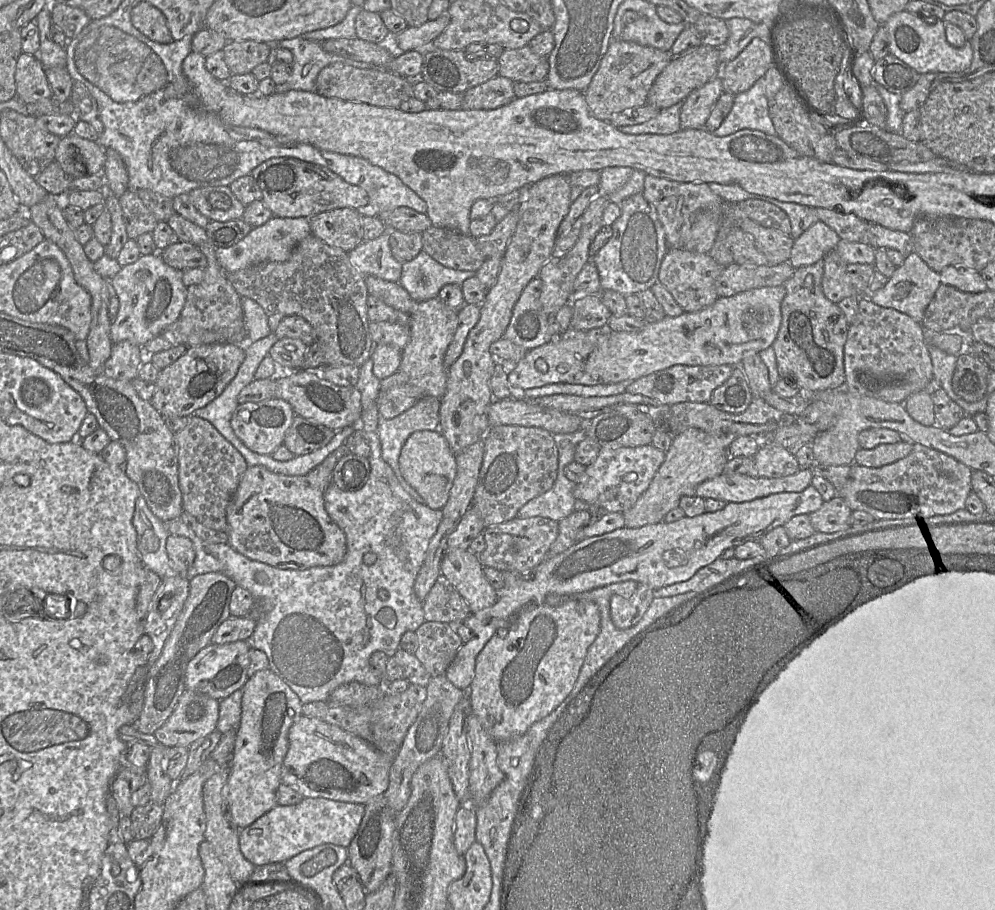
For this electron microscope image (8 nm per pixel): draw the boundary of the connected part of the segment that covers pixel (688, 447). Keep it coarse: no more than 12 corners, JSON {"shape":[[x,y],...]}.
{"shape":[[688,428],[665,460],[625,527],[663,521],[699,484],[724,473],[728,451]]}

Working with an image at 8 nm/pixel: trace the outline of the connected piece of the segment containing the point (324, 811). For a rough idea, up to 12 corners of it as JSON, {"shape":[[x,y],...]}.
{"shape":[[279,805],[239,830],[255,866],[321,844],[346,847],[364,805]]}

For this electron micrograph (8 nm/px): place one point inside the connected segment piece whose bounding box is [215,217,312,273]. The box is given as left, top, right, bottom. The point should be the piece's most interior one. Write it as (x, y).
(274, 241)

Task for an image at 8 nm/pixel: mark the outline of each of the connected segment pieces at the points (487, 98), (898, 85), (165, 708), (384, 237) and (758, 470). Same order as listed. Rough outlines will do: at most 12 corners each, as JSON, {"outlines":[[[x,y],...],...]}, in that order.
{"outlines":[[[498,75],[467,90],[464,110],[493,110],[516,98]],[[891,53],[875,62],[872,77],[903,95],[920,74]],[[189,580],[189,595],[145,684],[140,734],[153,734],[186,690],[189,661],[229,618],[235,582]],[[385,226],[377,239],[348,252],[364,276],[399,282],[402,265],[393,257]],[[762,441],[747,474],[778,478],[800,466],[792,452]]]}

